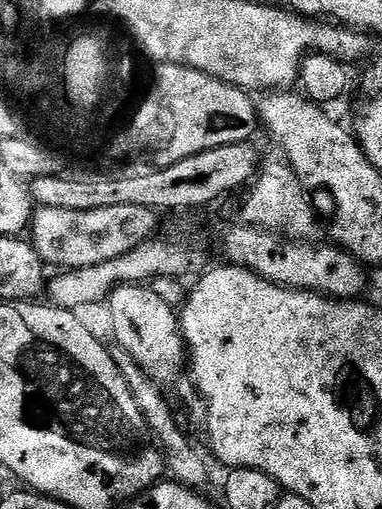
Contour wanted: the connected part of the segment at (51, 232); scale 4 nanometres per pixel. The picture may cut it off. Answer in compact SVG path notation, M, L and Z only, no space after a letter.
M112 205L112 209L91 211L38 207L28 235L43 263L58 267L54 269L79 271L81 267L104 265L104 261L124 257L124 253L132 253L132 249L155 238L158 219L156 212L140 205Z

